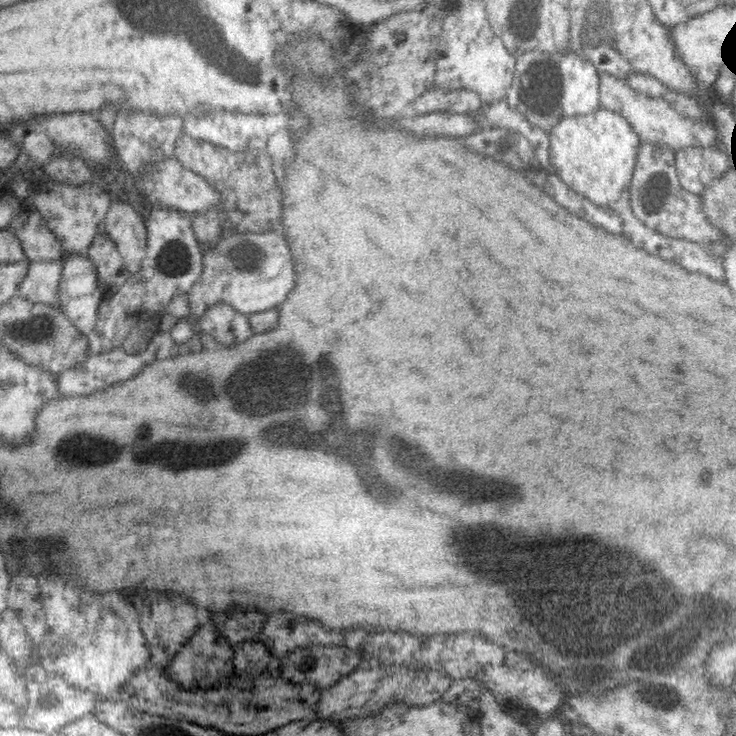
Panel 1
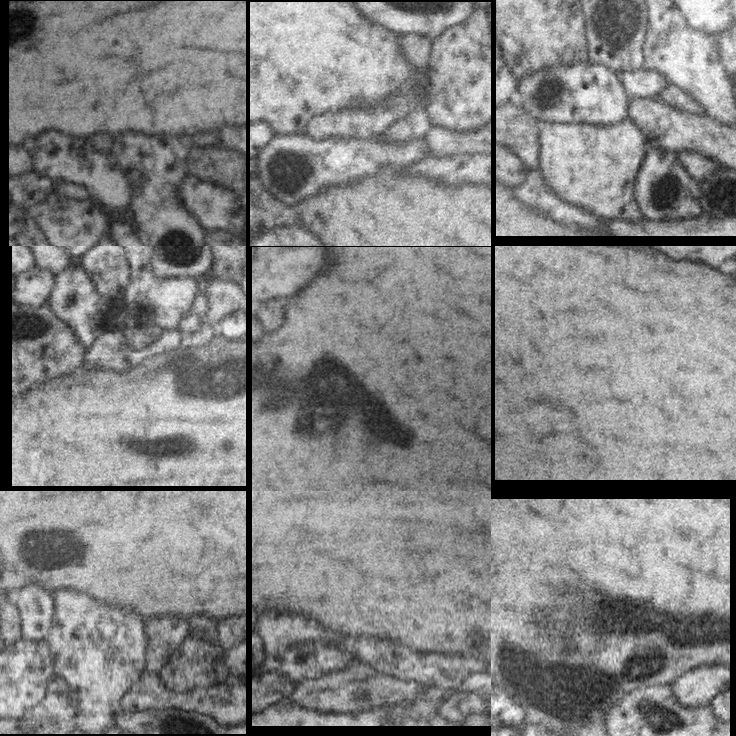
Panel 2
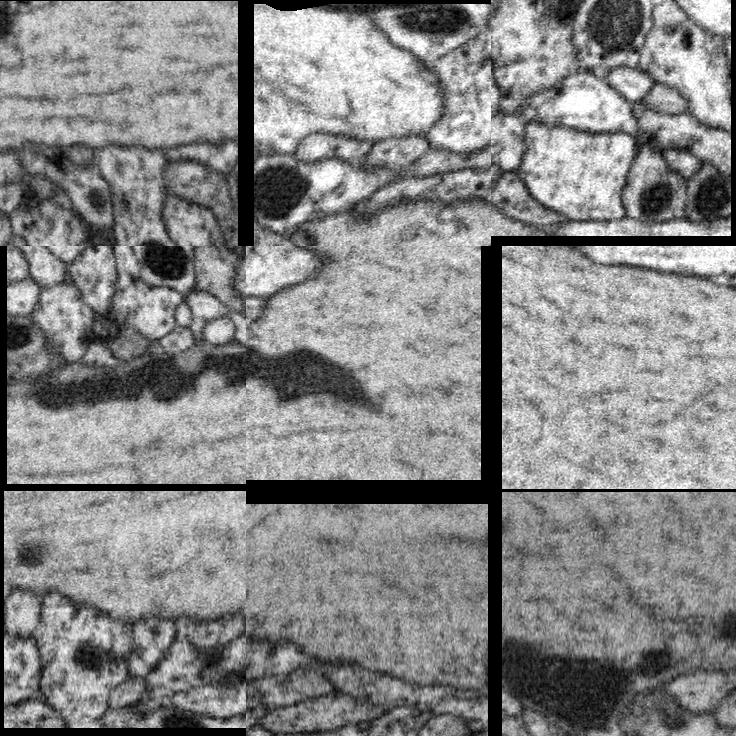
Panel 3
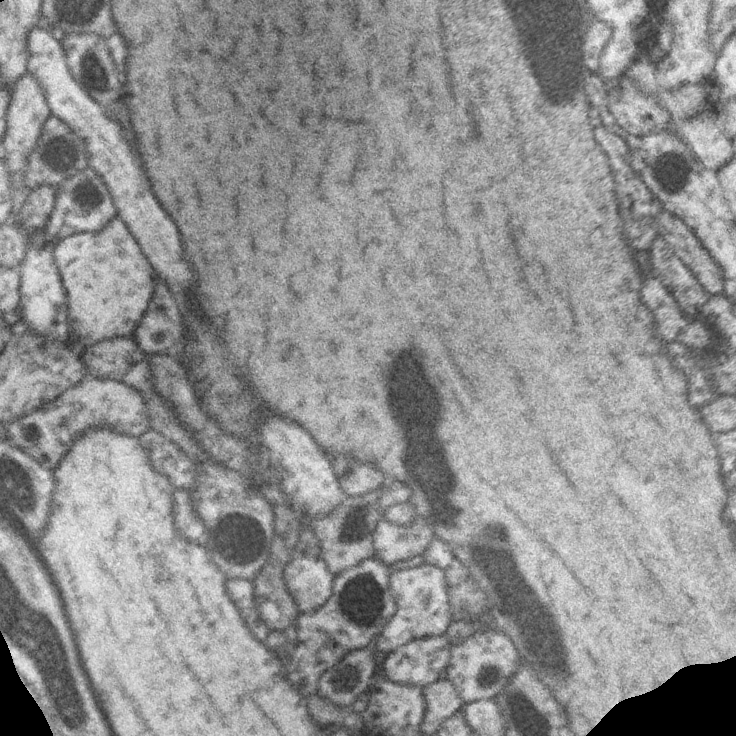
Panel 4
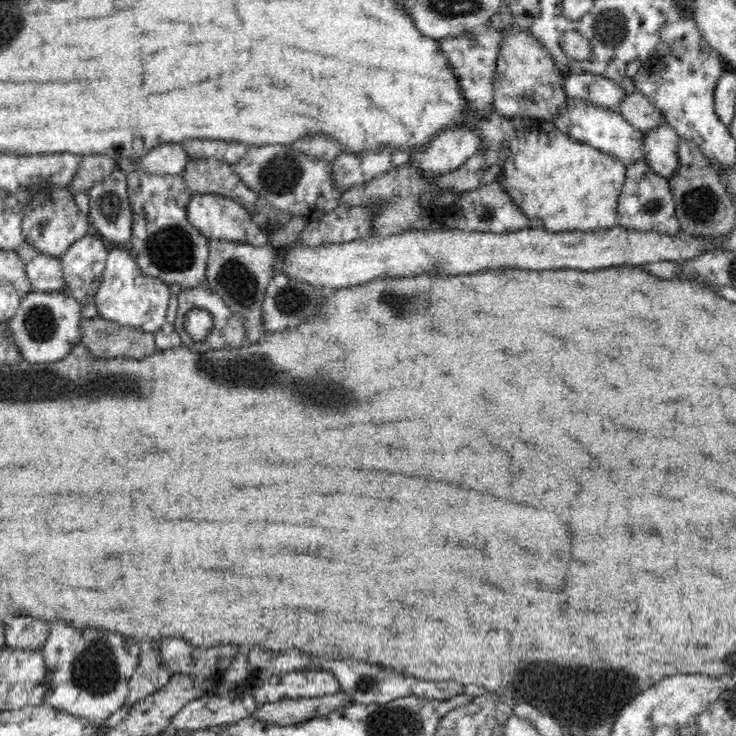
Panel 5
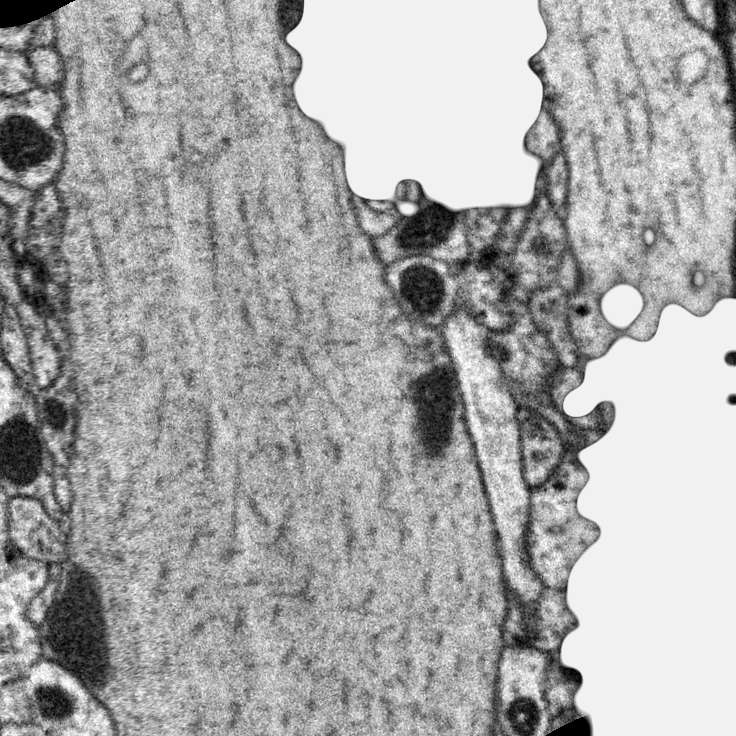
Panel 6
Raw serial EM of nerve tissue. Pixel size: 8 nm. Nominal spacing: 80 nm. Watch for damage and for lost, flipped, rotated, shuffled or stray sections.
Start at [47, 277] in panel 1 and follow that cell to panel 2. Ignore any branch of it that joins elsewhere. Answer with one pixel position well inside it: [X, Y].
[35, 287]

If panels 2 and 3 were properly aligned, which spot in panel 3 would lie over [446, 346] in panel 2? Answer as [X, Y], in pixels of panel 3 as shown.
[422, 325]

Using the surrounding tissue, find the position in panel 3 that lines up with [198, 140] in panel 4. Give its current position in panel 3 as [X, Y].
[663, 326]

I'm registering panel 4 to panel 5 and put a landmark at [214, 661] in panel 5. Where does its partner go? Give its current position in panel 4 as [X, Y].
[699, 360]

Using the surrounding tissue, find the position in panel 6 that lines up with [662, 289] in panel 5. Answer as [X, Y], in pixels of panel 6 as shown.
[493, 645]

